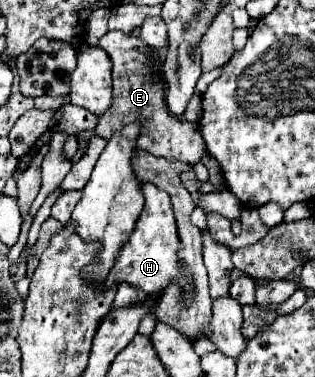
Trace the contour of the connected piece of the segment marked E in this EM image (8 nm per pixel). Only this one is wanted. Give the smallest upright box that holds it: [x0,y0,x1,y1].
[95,31,207,165]

